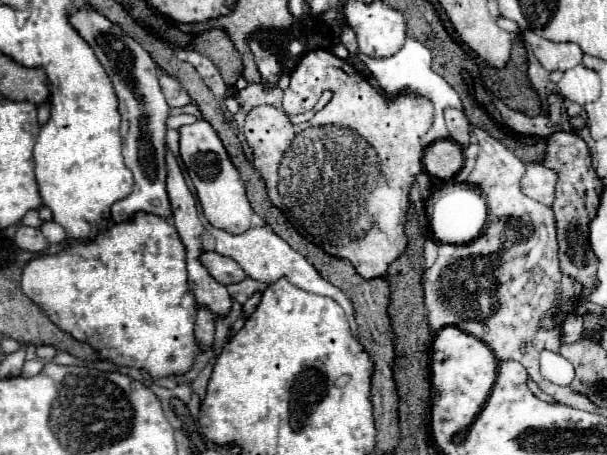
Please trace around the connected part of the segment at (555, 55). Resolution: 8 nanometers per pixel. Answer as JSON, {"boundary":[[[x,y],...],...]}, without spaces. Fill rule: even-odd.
{"boundary":[[[531,30],[523,32],[523,38],[531,46],[535,58],[549,72],[551,70],[565,72],[565,70],[573,68],[575,64],[579,64],[581,58],[583,58],[583,52],[581,52],[581,48],[577,44],[555,44],[551,40],[543,40],[541,36],[537,36]]]}

